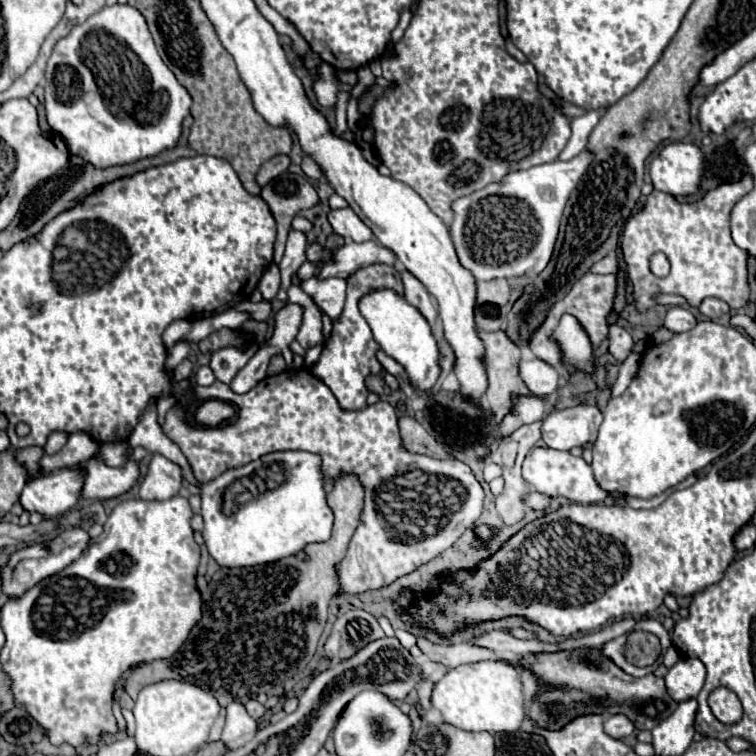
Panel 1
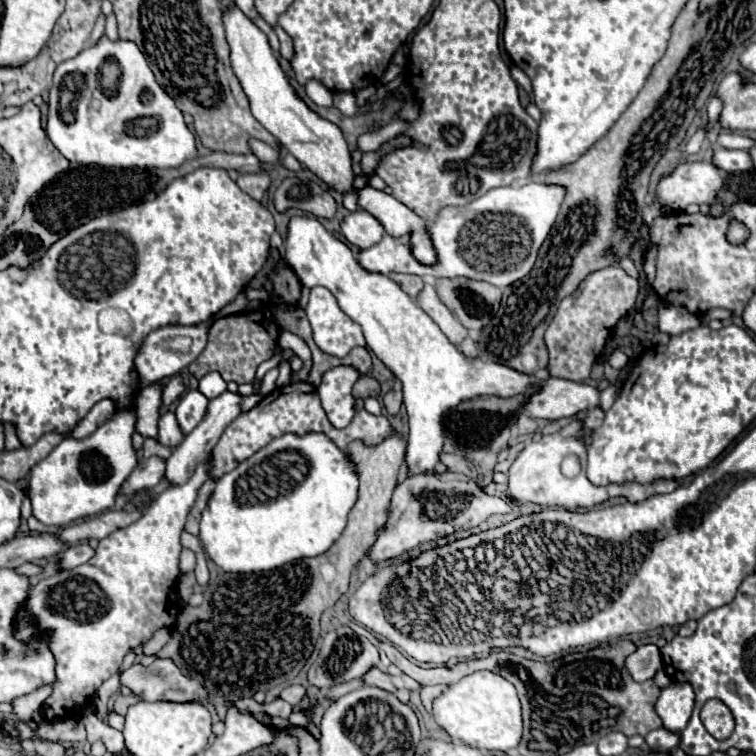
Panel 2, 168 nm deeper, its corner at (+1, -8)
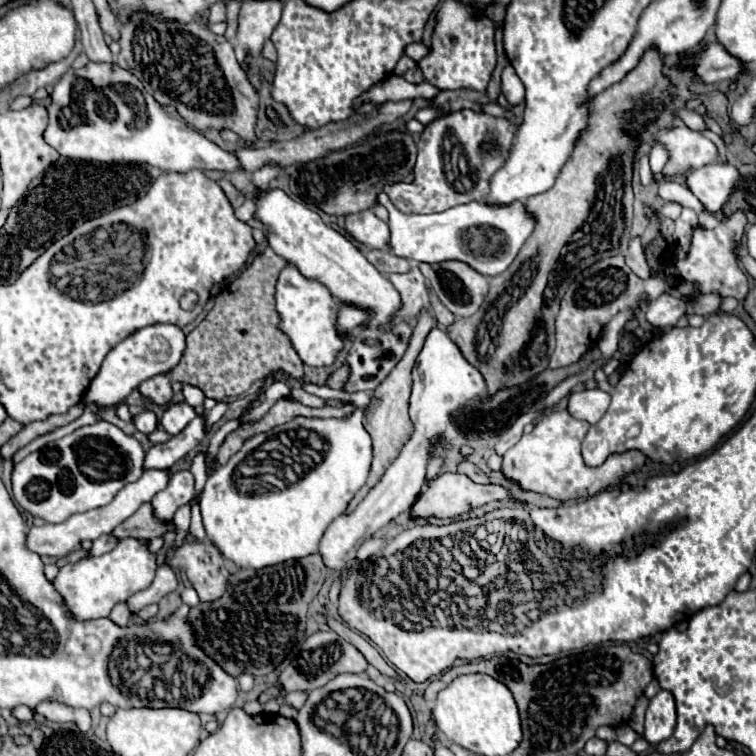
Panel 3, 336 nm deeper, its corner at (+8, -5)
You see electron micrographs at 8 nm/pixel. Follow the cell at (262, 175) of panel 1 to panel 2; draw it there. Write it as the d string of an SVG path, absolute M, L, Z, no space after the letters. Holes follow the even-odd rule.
M246 173L246 175L240 175L236 183L244 193L248 193L252 199L260 201L262 195L270 189L270 175L268 173L254 173L254 175Z

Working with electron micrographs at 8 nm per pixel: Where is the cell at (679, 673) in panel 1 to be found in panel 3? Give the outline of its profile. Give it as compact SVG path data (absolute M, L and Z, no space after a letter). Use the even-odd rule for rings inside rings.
M667 690L657 692L651 698L649 708L645 712L643 738L653 746L661 744L663 740L667 740L673 734L675 718L677 718L677 712L675 712L675 700L673 700L671 692L667 692Z

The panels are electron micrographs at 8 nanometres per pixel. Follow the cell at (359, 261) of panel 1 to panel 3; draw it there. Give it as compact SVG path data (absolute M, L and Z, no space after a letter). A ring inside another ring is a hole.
M385 194L379 196L379 202L389 210L389 244L393 254L429 264L443 260L461 260L485 276L505 272L535 226L533 216L525 212L523 202L513 202L509 206L469 202L439 214L403 214L391 204Z

